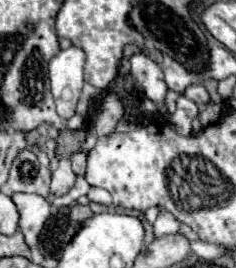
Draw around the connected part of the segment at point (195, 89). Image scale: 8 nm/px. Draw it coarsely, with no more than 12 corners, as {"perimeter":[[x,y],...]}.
{"perimeter":[[199,82],[187,86],[183,96],[197,106],[209,102],[209,92]]}

